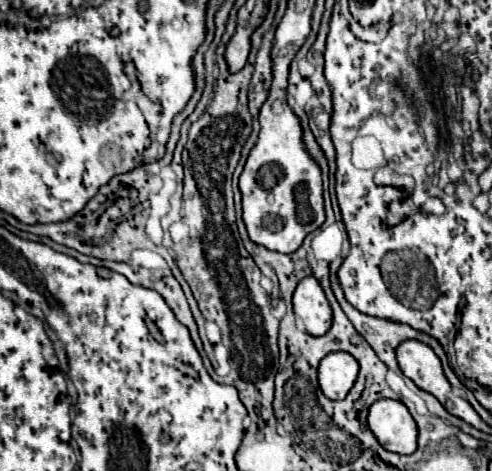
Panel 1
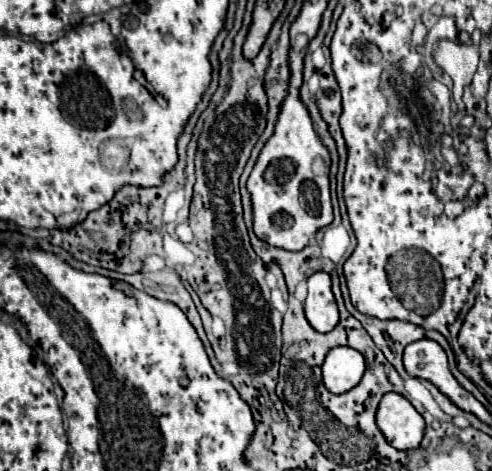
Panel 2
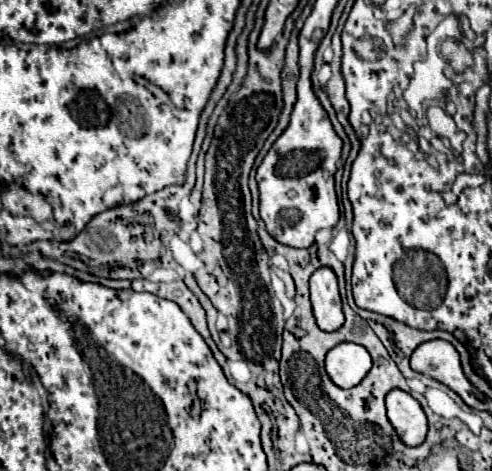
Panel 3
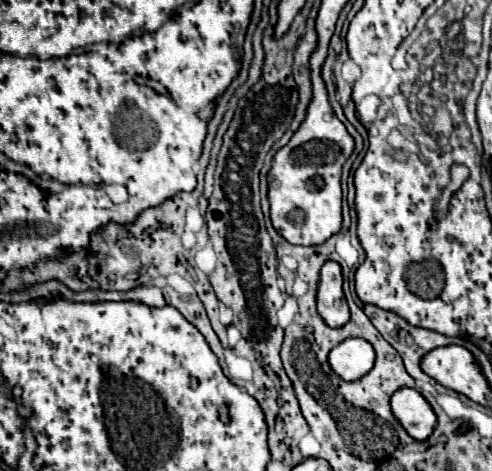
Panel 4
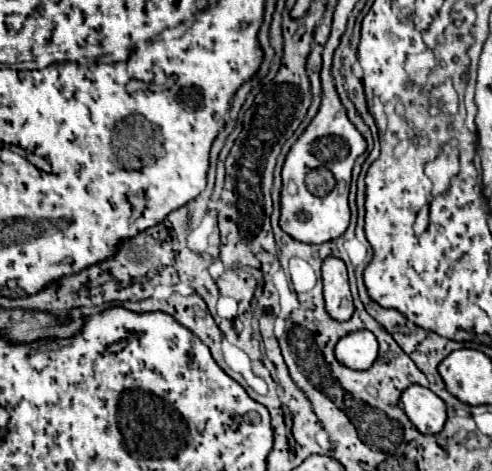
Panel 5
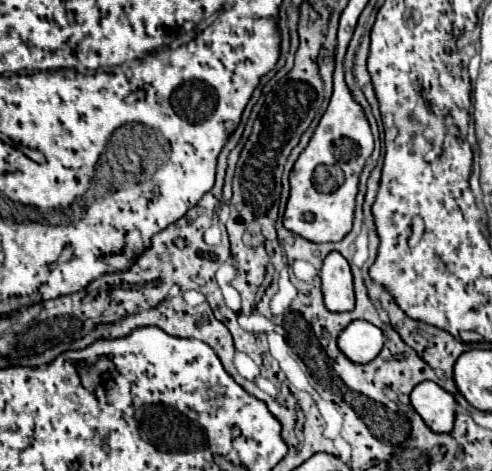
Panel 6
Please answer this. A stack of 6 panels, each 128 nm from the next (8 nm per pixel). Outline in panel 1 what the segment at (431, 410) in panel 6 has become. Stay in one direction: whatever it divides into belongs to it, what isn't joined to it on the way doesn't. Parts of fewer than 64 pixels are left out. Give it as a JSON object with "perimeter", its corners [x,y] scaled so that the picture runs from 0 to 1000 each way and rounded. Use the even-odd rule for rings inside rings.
{"perimeter":[[[764,849],[748,870],[748,909],[772,947],[793,960],[837,964],[846,955],[846,896],[809,849]]]}

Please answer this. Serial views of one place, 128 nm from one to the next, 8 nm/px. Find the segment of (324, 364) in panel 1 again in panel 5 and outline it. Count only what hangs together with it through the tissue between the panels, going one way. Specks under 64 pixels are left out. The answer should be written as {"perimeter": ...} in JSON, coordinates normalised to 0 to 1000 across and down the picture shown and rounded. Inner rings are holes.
{"perimeter":[[[748,701],[711,705],[707,713],[691,718],[679,739],[683,764],[715,786],[744,786],[760,773],[768,756],[768,726],[764,713]]]}

